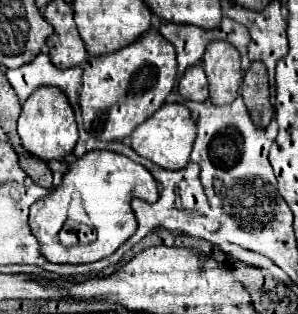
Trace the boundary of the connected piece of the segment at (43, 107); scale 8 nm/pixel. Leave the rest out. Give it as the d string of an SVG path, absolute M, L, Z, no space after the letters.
M42 85L22 103L22 113L18 119L18 135L22 139L22 145L26 151L32 151L36 157L42 157L42 161L58 159L62 161L66 153L72 153L76 141L78 141L78 127L76 127L76 115L72 111L72 105L68 103L66 93L52 85Z

